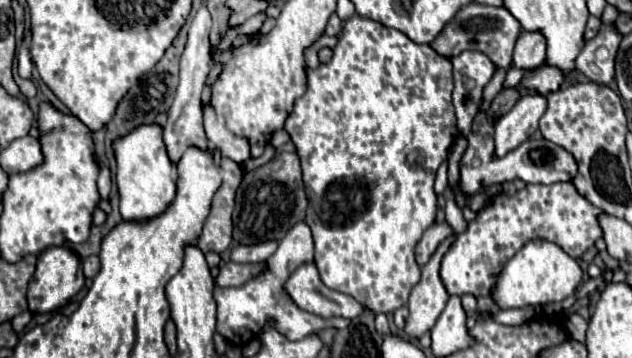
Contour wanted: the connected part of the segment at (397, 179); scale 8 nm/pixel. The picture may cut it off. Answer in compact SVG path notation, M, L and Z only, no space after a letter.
M353 16L345 22L339 42L333 48L333 58L329 60L329 64L321 64L315 70L307 68L305 74L307 74L307 90L303 96L295 100L293 112L285 120L285 130L289 132L297 148L301 168L303 168L303 182L305 182L305 192L309 198L305 222L311 226L313 240L315 240L315 264L319 268L319 274L325 286L353 296L357 302L363 302L363 306L375 312L393 312L407 304L411 288L419 282L421 270L415 262L413 248L415 248L415 242L419 242L423 230L427 230L433 224L433 218L437 212L437 196L433 192L435 172L439 164L447 158L449 148L457 138L457 118L455 118L455 108L451 102L451 90L453 90L451 62L449 58L435 52L429 44L415 44L399 30L385 28L379 22L373 22L361 16Z

